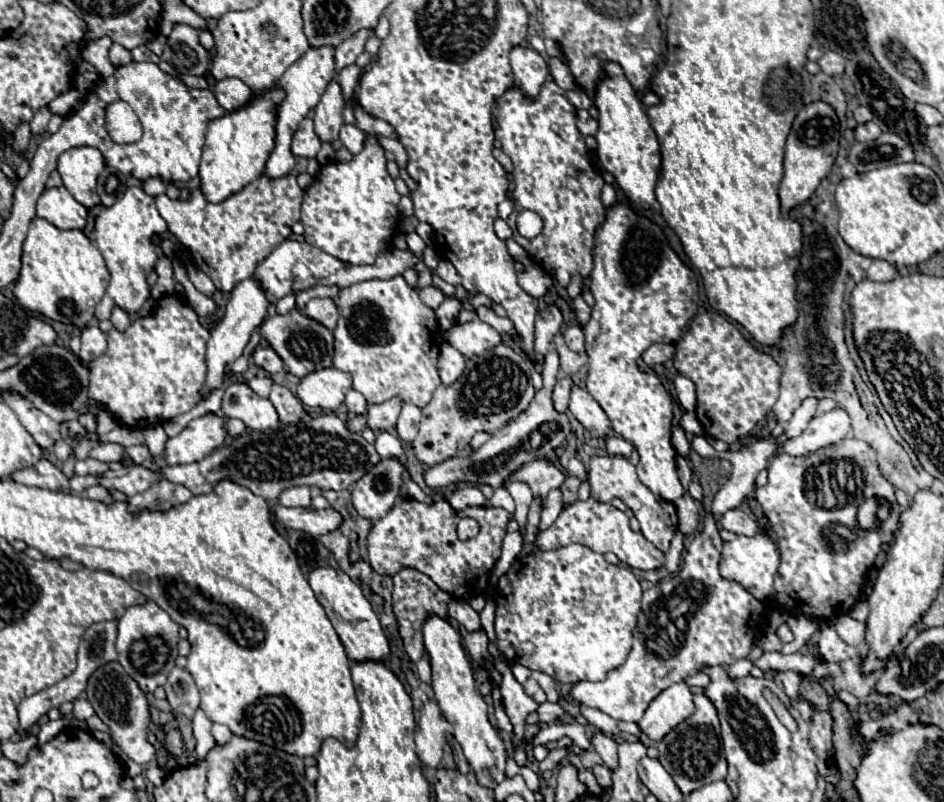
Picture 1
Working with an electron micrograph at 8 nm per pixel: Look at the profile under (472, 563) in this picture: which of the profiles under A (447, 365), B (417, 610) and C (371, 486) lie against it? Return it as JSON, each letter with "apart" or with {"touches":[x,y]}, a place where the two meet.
{"A":"apart","B":{"touches":[426,576]},"C":{"touches":[388,511]}}

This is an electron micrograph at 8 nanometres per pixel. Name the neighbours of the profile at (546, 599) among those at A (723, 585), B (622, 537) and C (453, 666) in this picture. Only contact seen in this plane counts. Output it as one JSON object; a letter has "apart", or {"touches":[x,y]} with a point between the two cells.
{"A":{"touches":[628,653]},"B":{"touches":[571,544]},"C":"apart"}

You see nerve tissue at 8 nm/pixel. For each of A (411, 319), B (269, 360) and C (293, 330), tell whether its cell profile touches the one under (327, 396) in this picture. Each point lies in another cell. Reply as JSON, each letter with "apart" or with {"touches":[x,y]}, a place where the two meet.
{"A":{"touches":[342,370]},"B":"apart","C":{"touches":[314,370]}}

